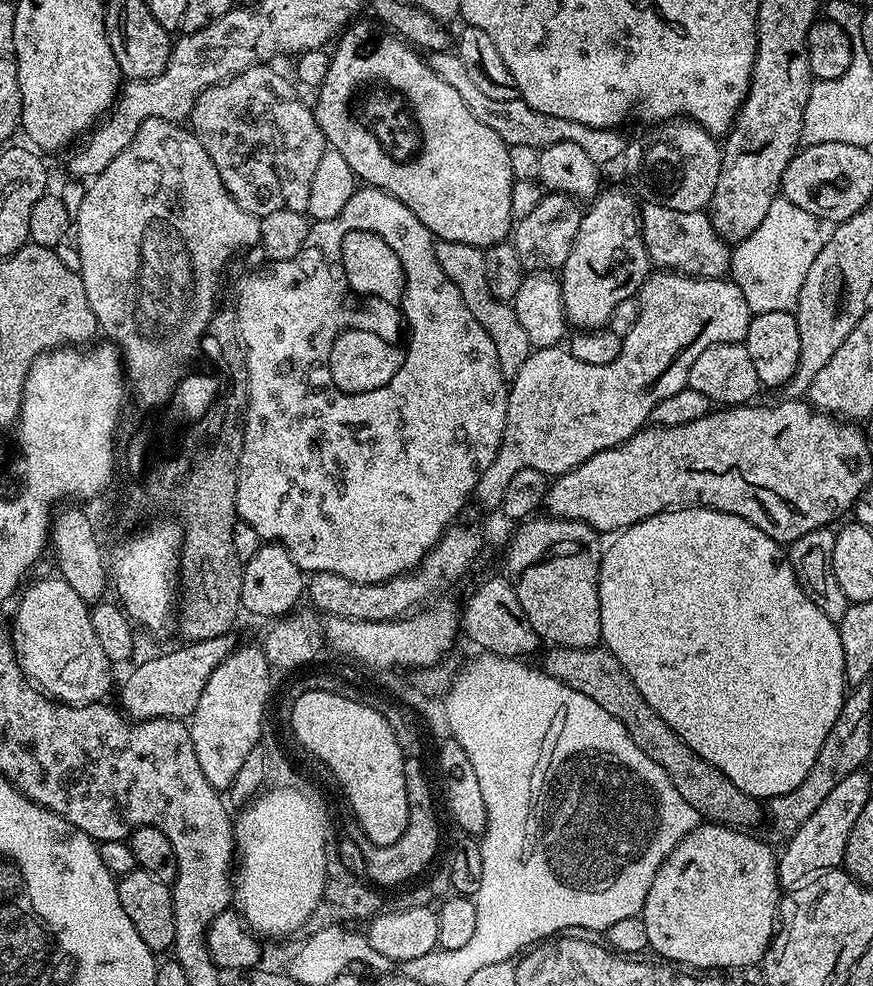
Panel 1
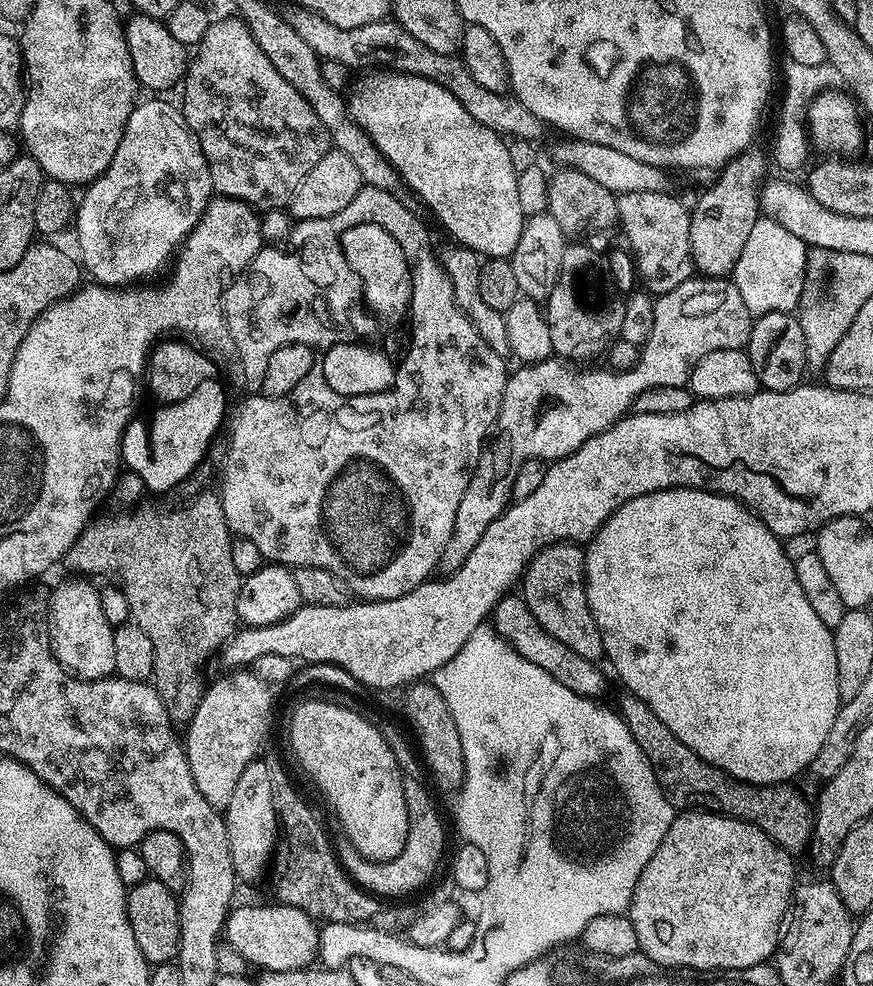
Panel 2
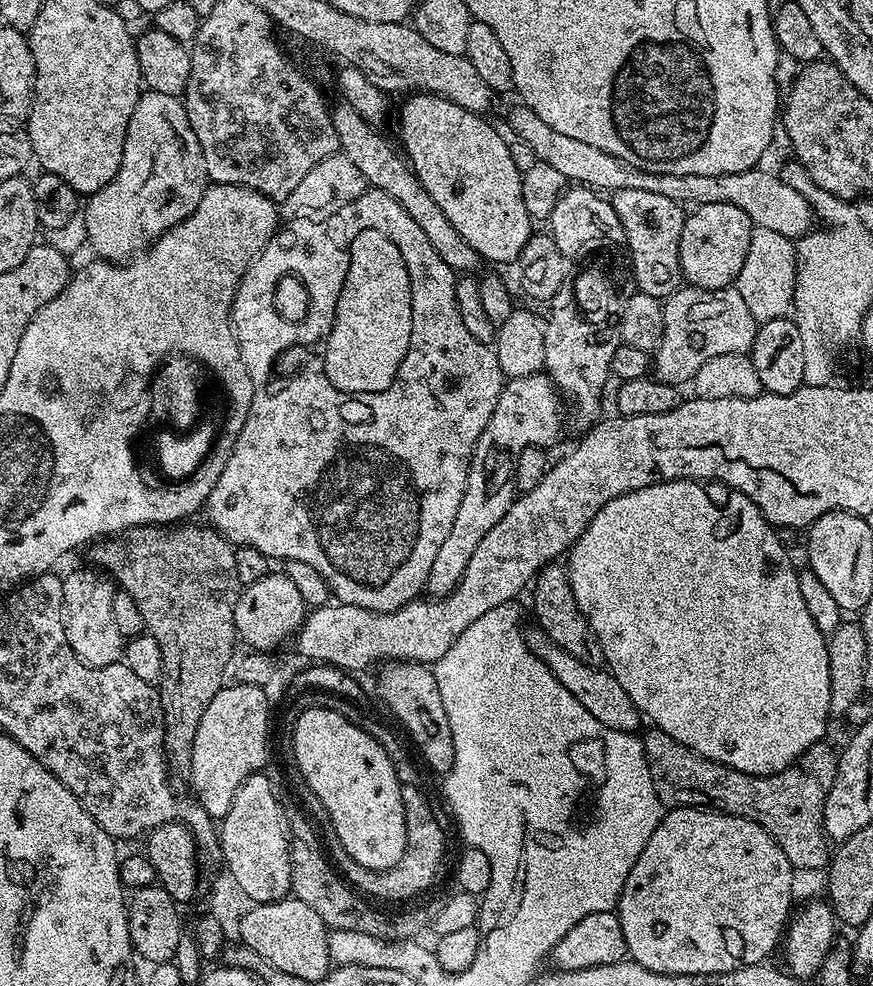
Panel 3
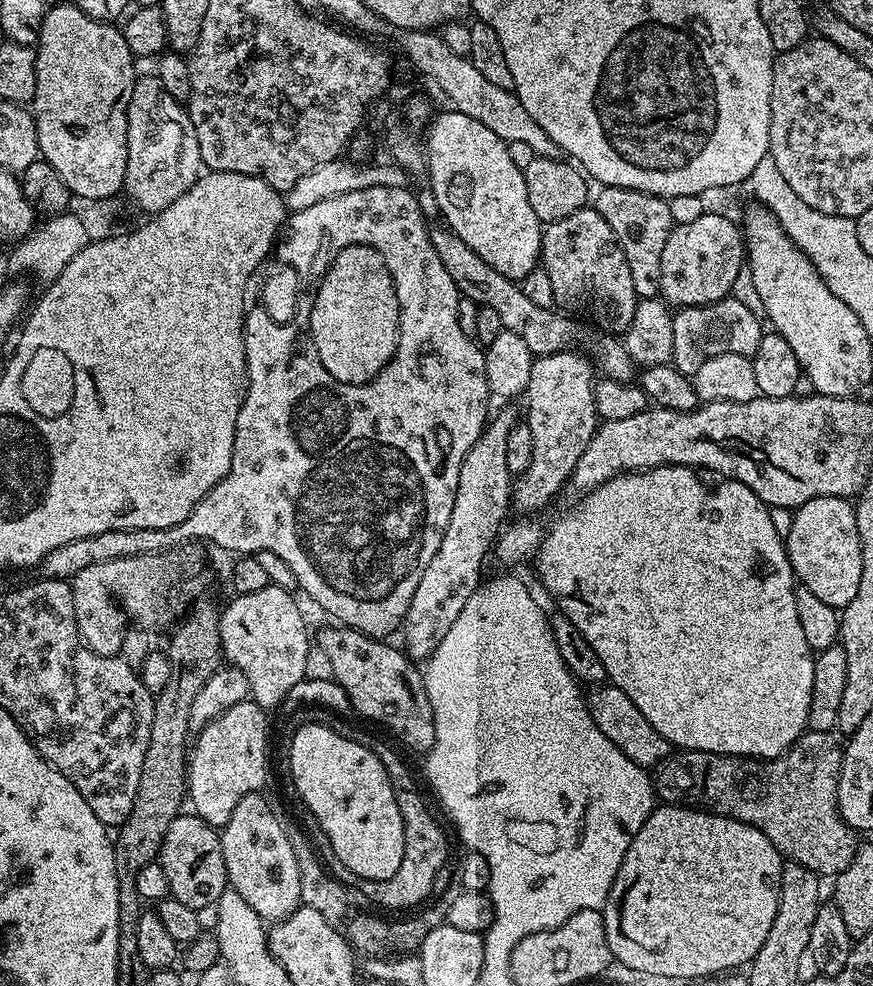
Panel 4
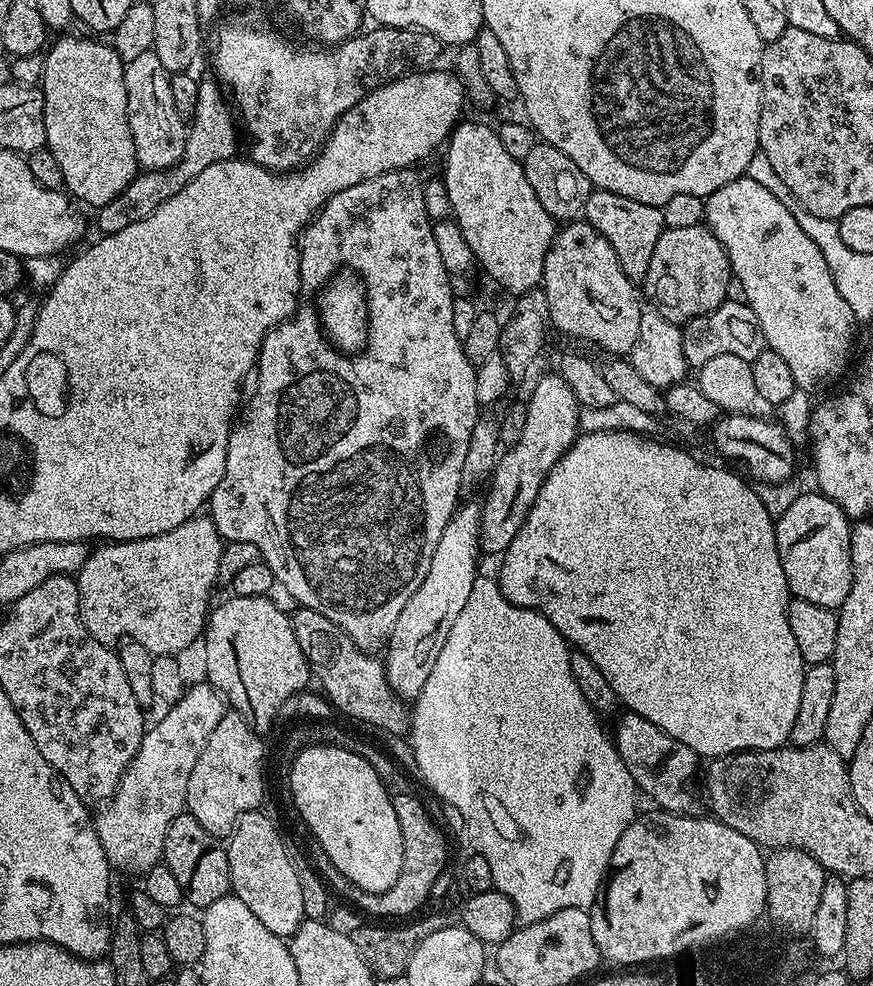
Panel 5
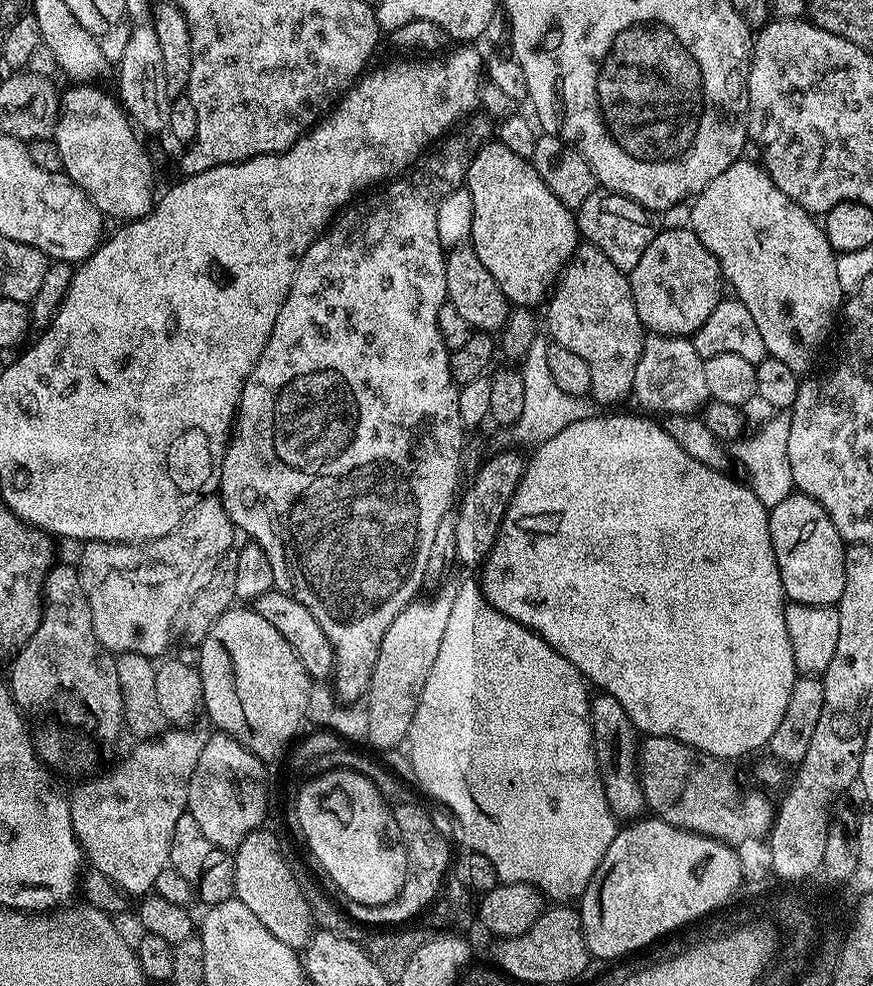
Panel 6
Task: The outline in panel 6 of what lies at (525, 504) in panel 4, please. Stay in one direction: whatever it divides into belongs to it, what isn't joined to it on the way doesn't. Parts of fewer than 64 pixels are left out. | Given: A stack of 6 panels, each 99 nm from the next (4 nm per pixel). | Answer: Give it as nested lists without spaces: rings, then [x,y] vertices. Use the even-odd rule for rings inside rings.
[[[496,452],[481,463],[475,473],[476,481],[468,490],[468,494],[459,505],[461,518],[457,532],[456,556],[466,567],[472,568],[481,563],[496,544],[502,522],[506,518],[506,510],[518,490],[520,480],[524,477],[525,457],[516,452]]]

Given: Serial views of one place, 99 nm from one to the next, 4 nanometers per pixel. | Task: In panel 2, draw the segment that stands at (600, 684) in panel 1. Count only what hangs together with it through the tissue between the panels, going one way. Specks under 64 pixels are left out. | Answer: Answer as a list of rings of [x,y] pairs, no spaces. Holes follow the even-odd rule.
[[[621,691],[620,701],[614,704],[615,711],[626,722],[634,742],[642,746],[642,754],[650,762],[654,774],[660,783],[660,789],[668,795],[672,807],[677,810],[707,810],[717,812],[719,816],[729,816],[735,820],[745,820],[748,824],[758,826],[780,848],[787,848],[796,854],[799,848],[807,849],[812,837],[812,817],[810,804],[802,800],[792,786],[774,784],[747,784],[744,780],[734,778],[723,772],[718,766],[698,758],[690,746],[678,742],[662,722],[630,691]]]

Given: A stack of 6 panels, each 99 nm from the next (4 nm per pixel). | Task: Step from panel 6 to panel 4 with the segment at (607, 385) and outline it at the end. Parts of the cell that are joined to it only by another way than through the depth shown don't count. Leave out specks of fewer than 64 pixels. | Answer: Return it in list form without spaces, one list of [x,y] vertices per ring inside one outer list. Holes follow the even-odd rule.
[[[595,207],[579,208],[574,210],[574,214],[566,214],[566,218],[547,225],[540,238],[540,255],[542,267],[550,274],[550,282],[554,285],[554,298],[557,305],[565,309],[581,308],[582,311],[589,312],[601,329],[613,334],[623,334],[627,330],[630,326],[630,318],[634,318],[634,310],[638,303],[634,278],[630,278],[630,265],[626,262],[626,254],[614,230],[610,230],[610,222],[606,222],[606,218],[602,218],[602,214],[597,212]]]

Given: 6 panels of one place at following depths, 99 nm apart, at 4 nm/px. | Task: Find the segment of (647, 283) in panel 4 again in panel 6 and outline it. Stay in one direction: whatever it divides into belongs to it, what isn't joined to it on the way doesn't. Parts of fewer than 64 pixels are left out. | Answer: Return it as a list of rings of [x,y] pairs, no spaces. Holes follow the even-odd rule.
[[[593,192],[590,198],[586,198],[586,202],[582,202],[580,208],[575,209],[574,215],[579,235],[587,243],[602,250],[602,254],[606,254],[606,258],[610,258],[610,262],[614,262],[614,266],[618,266],[618,270],[625,274],[632,273],[634,266],[638,266],[642,254],[646,254],[646,246],[650,246],[658,231],[657,225],[652,225],[654,216],[649,209],[618,192]]]

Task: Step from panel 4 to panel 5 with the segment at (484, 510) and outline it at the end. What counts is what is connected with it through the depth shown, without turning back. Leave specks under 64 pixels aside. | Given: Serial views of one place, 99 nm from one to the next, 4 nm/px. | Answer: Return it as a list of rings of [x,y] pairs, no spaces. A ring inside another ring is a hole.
[[[461,503],[456,511],[453,512],[450,522],[446,522],[446,530],[442,530],[442,538],[438,538],[438,546],[434,546],[434,558],[430,558],[430,570],[426,574],[426,578],[422,578],[422,586],[418,586],[418,590],[414,590],[414,594],[410,594],[410,602],[406,602],[406,606],[402,606],[402,614],[398,614],[398,622],[394,622],[394,630],[390,634],[386,645],[388,656],[385,655],[383,657],[384,673],[396,695],[405,702],[414,702],[422,694],[422,686],[426,686],[426,678],[430,678],[430,670],[434,670],[434,662],[438,662],[438,654],[446,642],[446,634],[450,634],[450,626],[454,626],[454,618],[458,618],[458,610],[462,610],[462,606],[466,606],[466,601],[470,598],[470,589],[474,587],[474,582],[478,575],[476,559],[481,559],[482,556],[480,550],[480,509],[481,505],[479,503]]]

